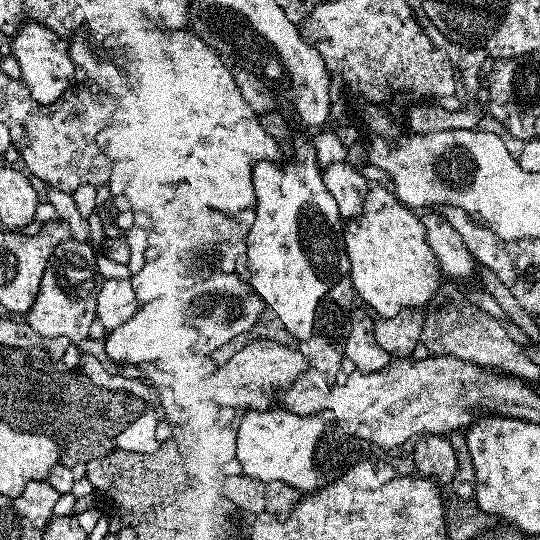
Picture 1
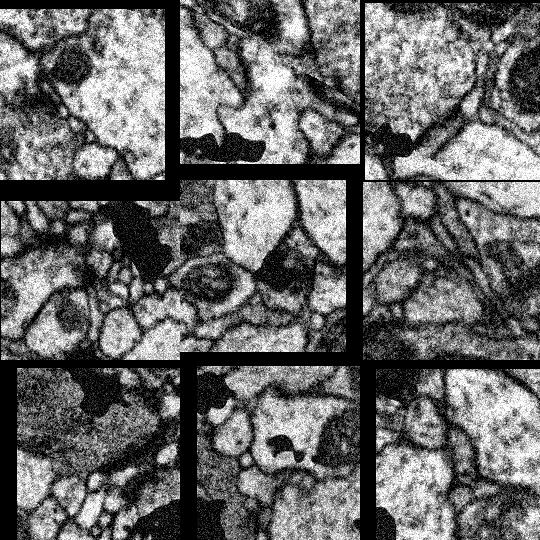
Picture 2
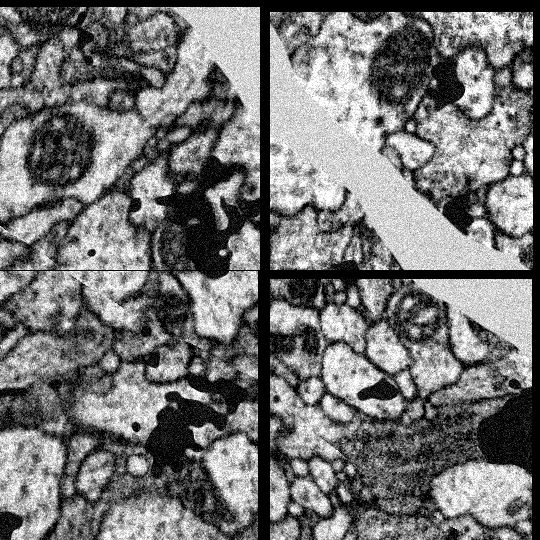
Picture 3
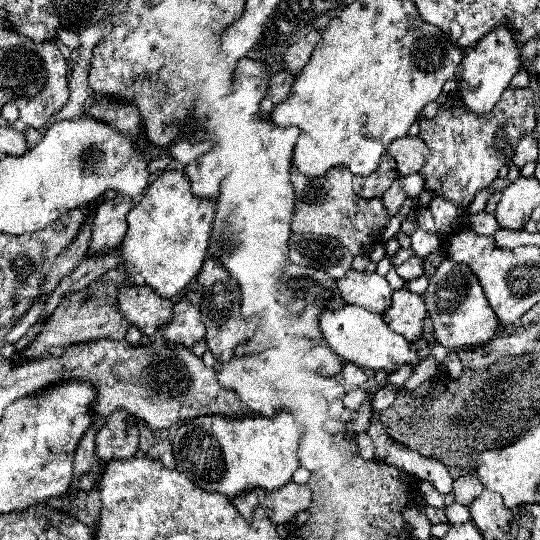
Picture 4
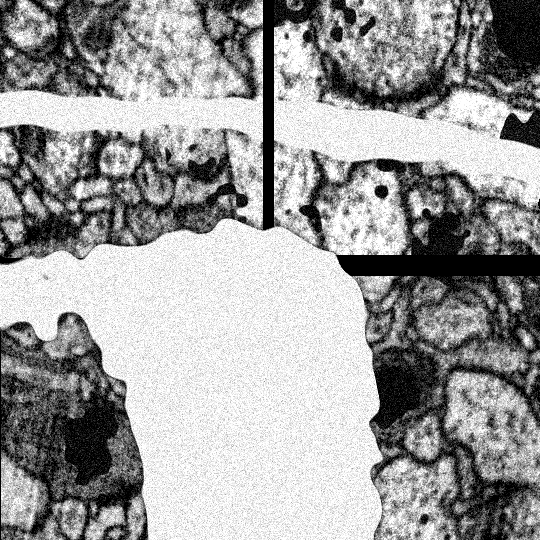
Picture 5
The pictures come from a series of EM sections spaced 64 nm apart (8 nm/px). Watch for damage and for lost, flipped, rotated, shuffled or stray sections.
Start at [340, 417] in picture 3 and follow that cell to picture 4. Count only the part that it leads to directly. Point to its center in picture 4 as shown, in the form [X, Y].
[356, 376]

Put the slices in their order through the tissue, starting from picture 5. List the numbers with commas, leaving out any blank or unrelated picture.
5, 2, 4, 1, 3

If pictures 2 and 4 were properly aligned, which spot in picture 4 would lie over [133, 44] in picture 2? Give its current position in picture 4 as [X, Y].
[371, 35]

